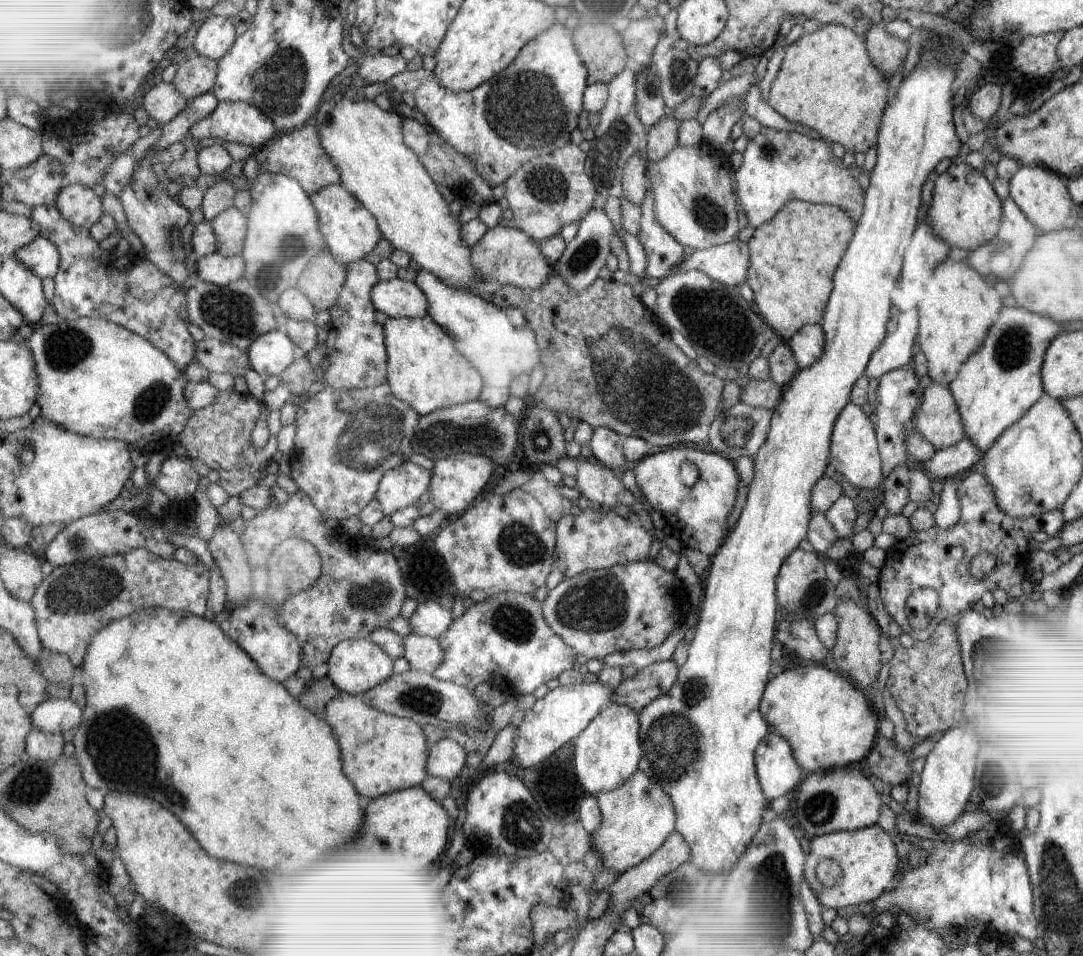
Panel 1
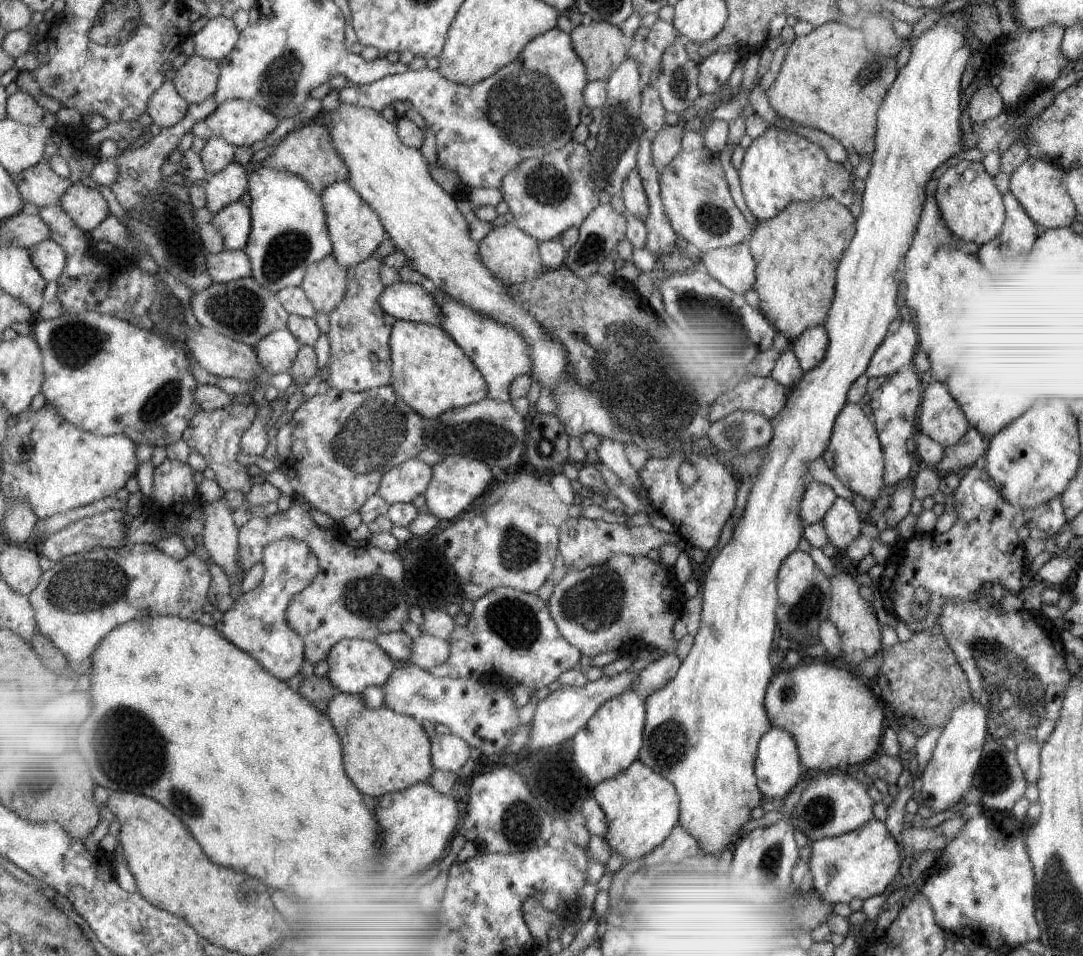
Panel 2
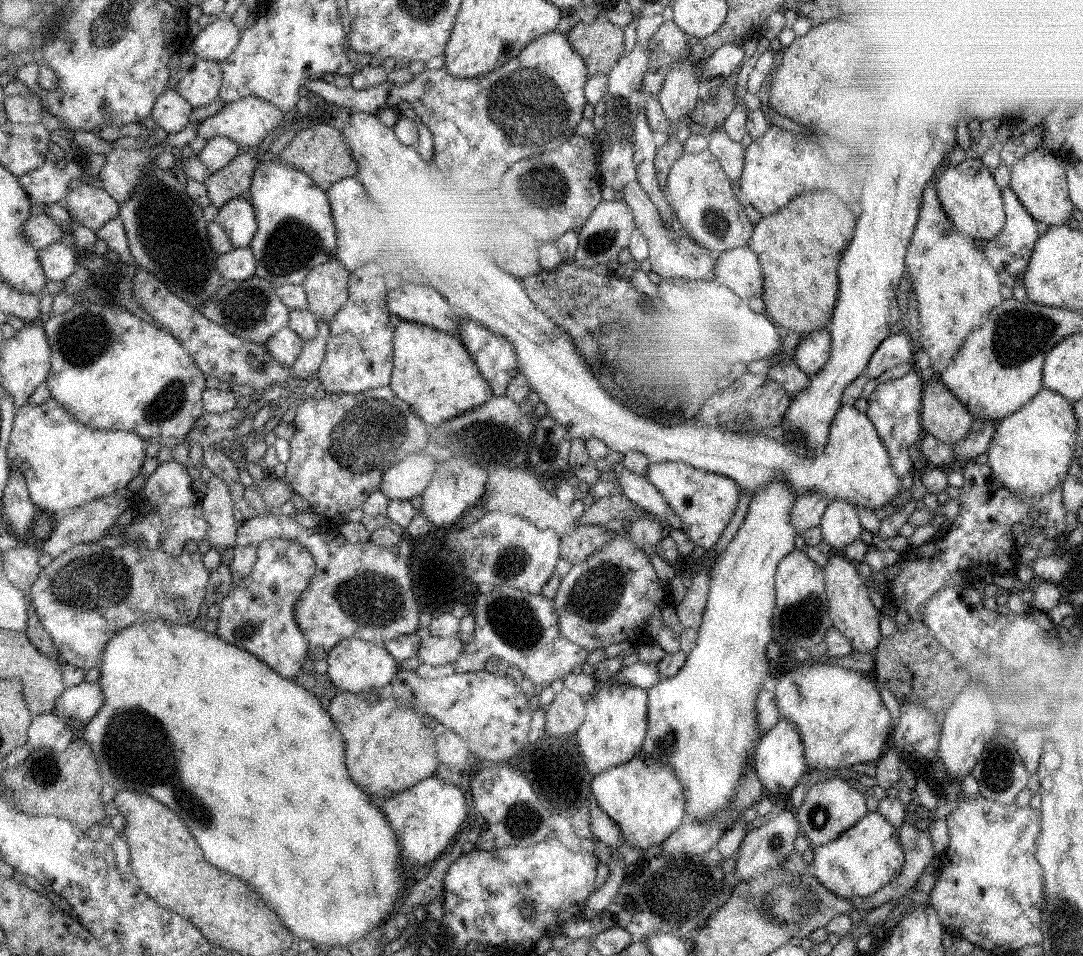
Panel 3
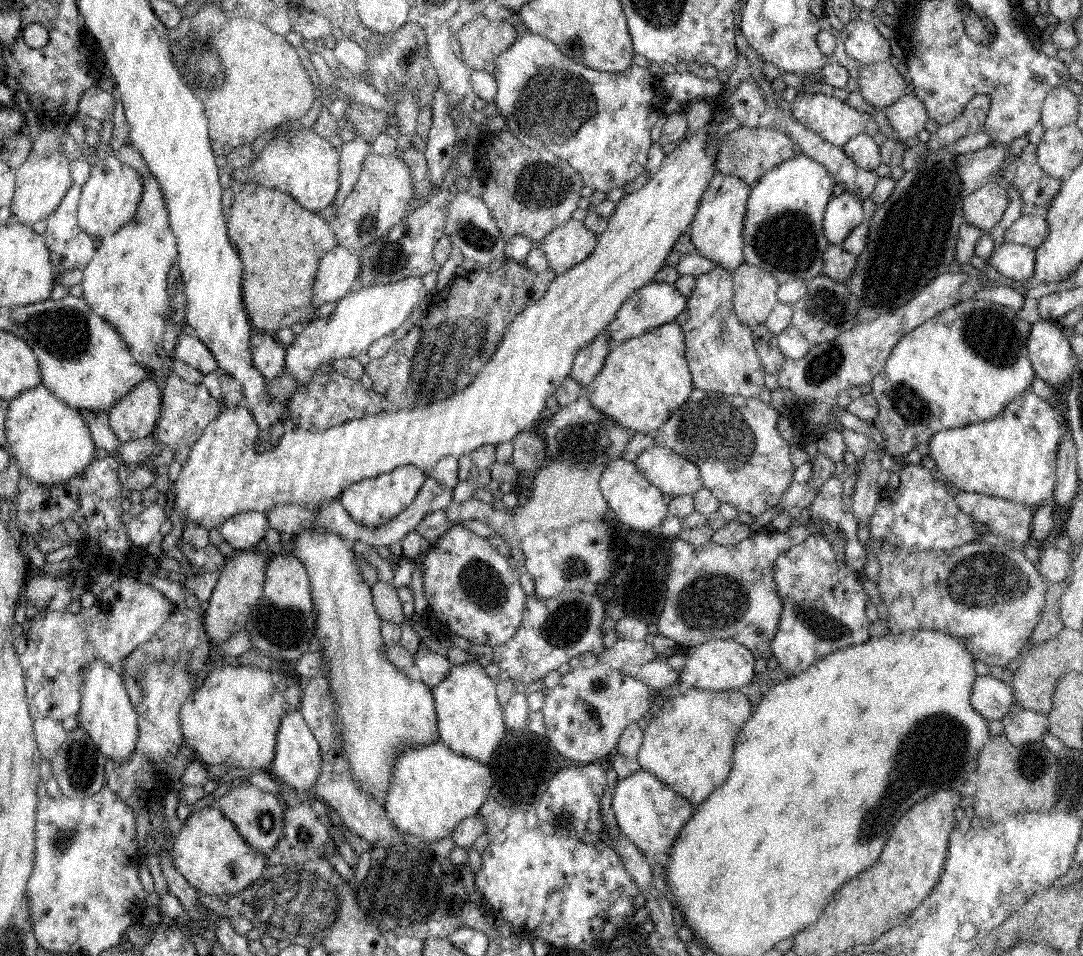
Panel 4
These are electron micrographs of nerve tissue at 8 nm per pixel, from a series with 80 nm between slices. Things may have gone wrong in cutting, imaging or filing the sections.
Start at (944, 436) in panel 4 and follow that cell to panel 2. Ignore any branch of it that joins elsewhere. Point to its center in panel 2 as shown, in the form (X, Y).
(55, 466)

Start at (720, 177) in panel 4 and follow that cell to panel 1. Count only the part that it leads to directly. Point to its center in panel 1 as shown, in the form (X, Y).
(352, 232)

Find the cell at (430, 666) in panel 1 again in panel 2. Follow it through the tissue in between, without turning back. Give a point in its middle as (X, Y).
(429, 652)

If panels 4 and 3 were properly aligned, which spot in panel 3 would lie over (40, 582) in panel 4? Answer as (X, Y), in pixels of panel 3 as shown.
(1042, 582)

